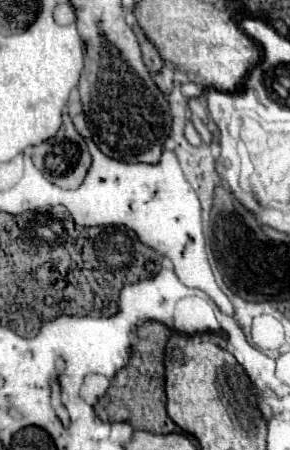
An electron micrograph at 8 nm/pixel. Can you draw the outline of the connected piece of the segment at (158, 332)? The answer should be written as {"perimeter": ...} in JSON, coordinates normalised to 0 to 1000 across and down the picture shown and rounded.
{"perimeter":[[[500,716],[472,729],[472,764],[452,782],[452,804],[424,813],[369,867],[376,933],[438,938],[466,956],[507,956],[521,964],[583,964],[610,960],[610,942],[569,916],[569,813],[562,787],[590,738],[548,716]]]}

